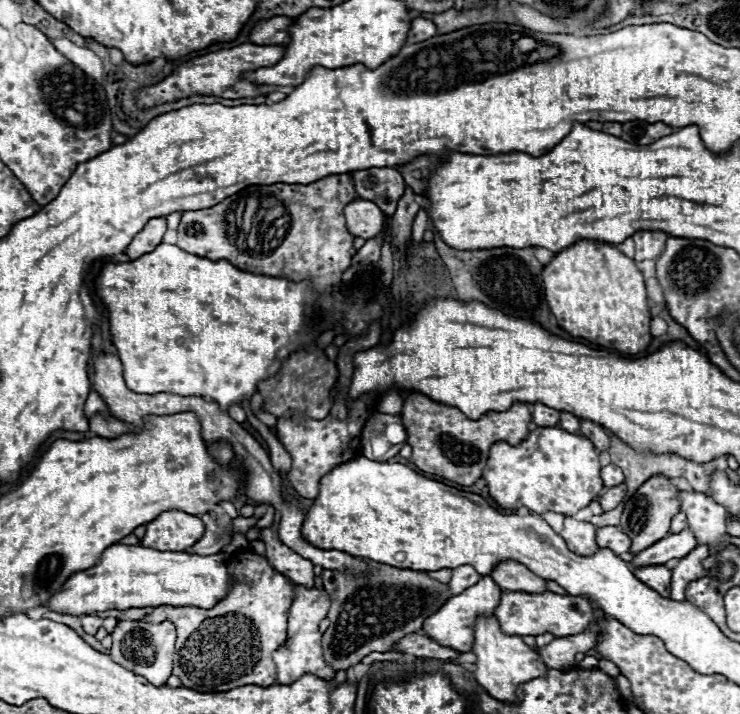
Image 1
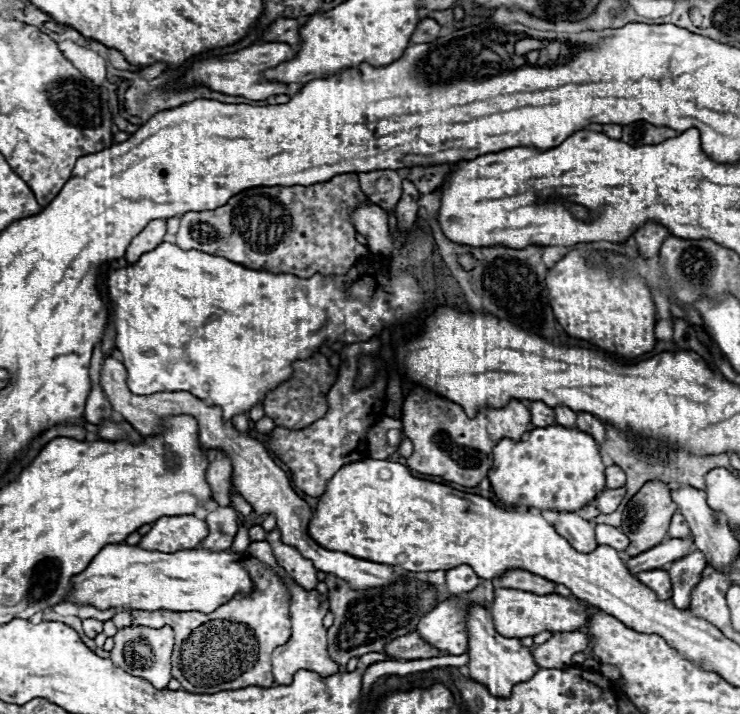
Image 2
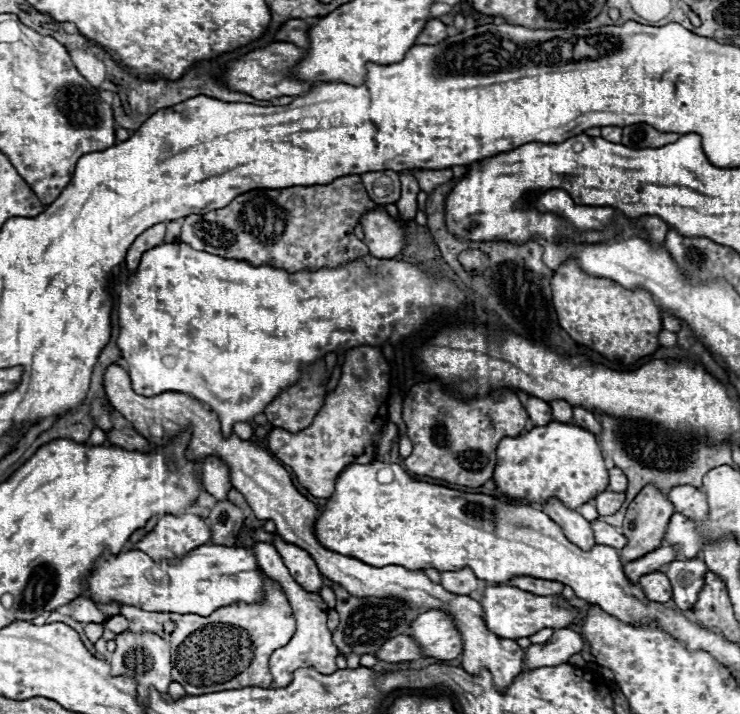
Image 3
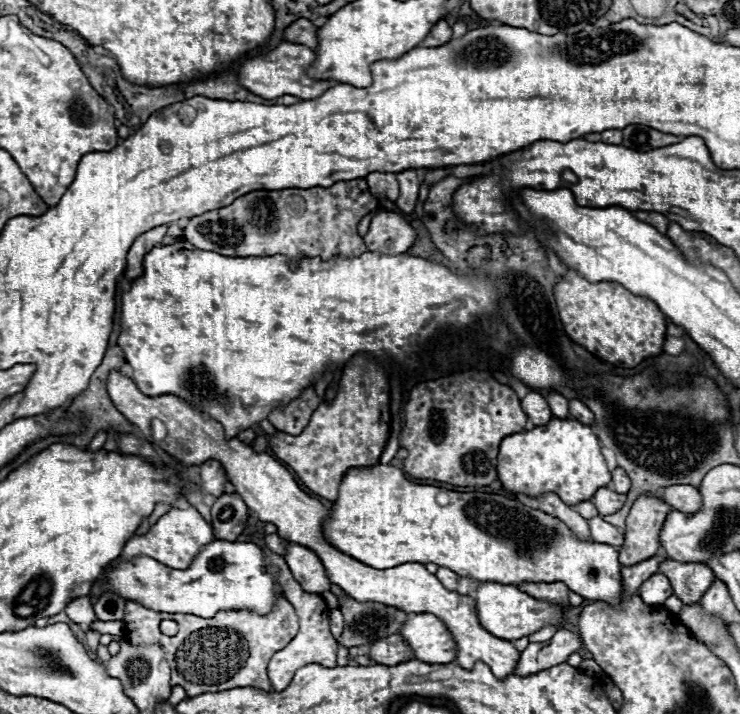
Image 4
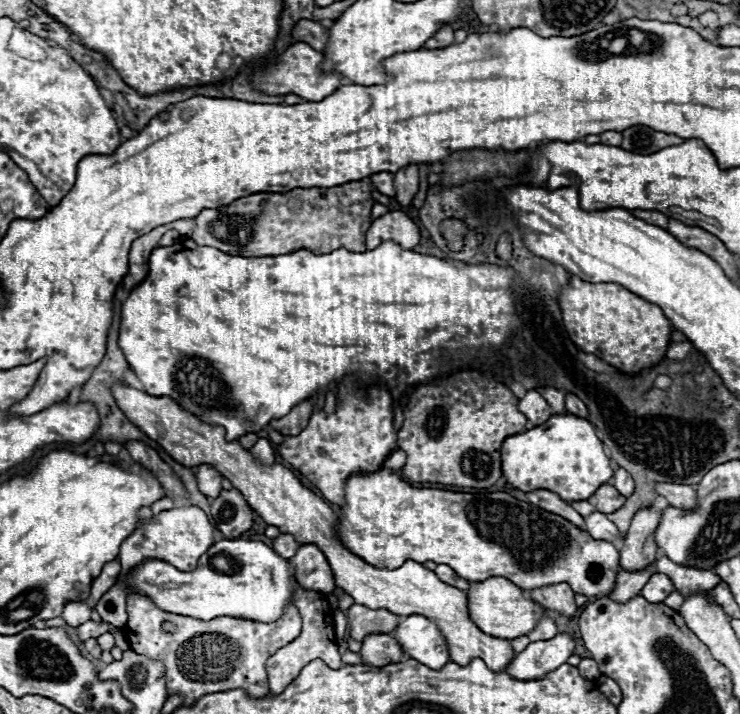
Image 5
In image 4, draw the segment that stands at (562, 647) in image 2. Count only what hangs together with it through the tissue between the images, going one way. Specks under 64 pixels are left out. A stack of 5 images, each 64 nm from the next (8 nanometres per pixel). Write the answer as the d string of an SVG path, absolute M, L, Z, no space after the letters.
M558 630L548 642L528 644L528 648L522 652L516 672L518 676L536 674L544 668L552 668L558 664L564 664L570 654L578 652L582 648L580 638L570 630Z

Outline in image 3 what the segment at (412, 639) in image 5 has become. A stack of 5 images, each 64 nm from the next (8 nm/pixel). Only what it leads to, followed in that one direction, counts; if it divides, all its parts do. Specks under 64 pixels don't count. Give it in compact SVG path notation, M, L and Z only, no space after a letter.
M428 610L420 614L410 626L410 636L416 638L428 658L452 660L458 658L464 648L452 616L444 610Z

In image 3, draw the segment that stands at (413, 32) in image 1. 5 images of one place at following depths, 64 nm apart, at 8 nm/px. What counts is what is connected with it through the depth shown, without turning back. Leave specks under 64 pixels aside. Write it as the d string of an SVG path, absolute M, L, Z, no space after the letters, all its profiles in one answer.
M428 20L416 38L416 44L438 44L446 38L446 26L440 20Z

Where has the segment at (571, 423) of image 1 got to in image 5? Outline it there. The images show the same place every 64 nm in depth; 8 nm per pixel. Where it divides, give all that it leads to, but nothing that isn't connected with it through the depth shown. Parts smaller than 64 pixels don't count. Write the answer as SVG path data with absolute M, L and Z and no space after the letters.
M540 388L542 396L546 398L546 402L556 410L556 414L564 414L566 406L564 406L564 394L556 388Z

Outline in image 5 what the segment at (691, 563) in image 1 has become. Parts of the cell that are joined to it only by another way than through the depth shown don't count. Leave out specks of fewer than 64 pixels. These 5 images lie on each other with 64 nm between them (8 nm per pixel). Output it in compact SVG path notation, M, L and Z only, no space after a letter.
M666 556L656 560L656 570L666 574L674 588L684 596L694 596L694 594L700 594L700 592L708 592L712 590L720 578L710 570L700 570L700 568L694 568L694 566L678 566L674 562L670 562Z

